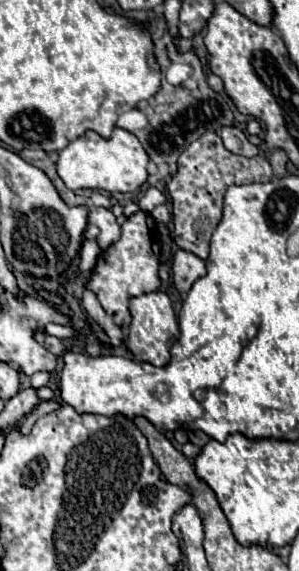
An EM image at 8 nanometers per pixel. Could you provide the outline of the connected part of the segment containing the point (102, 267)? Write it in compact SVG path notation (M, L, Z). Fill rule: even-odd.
M139 210L133 216L129 216L125 220L125 224L121 226L121 238L99 254L91 278L87 282L83 282L83 286L97 296L103 310L121 328L127 328L131 324L129 300L133 296L155 292L161 284L159 274L157 274L157 270L159 270L159 244L157 244L153 232L155 232L155 222L149 212Z

